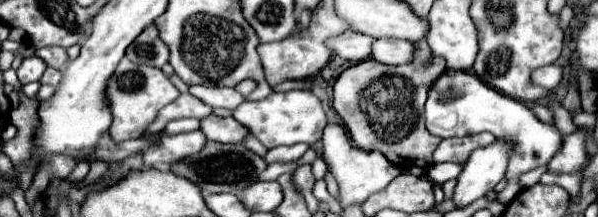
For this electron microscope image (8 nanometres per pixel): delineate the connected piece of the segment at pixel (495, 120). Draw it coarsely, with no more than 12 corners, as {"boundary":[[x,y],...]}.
{"boundary":[[446,69],[426,99],[442,139],[490,131],[516,145],[502,199],[562,145],[522,101]]}

